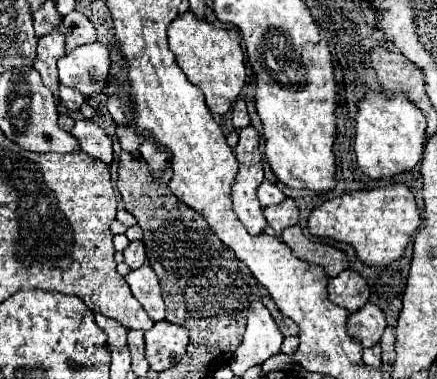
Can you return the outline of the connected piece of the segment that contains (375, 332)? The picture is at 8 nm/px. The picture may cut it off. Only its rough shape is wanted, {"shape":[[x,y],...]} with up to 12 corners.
{"shape":[[366,304],[348,316],[348,334],[364,348],[380,342],[384,312]]}

